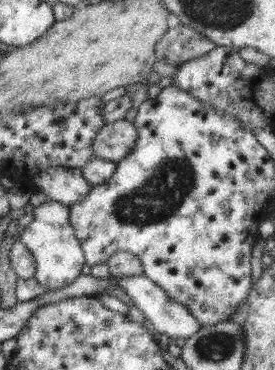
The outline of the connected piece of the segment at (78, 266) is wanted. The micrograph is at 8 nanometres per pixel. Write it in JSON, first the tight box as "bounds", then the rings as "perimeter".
{"bounds":[16,198,85,291],"perimeter":[[[48,198],[38,207],[34,206],[33,220],[18,232],[16,238],[32,253],[36,265],[34,278],[47,291],[63,289],[81,275],[85,254],[70,224],[69,205]]]}

